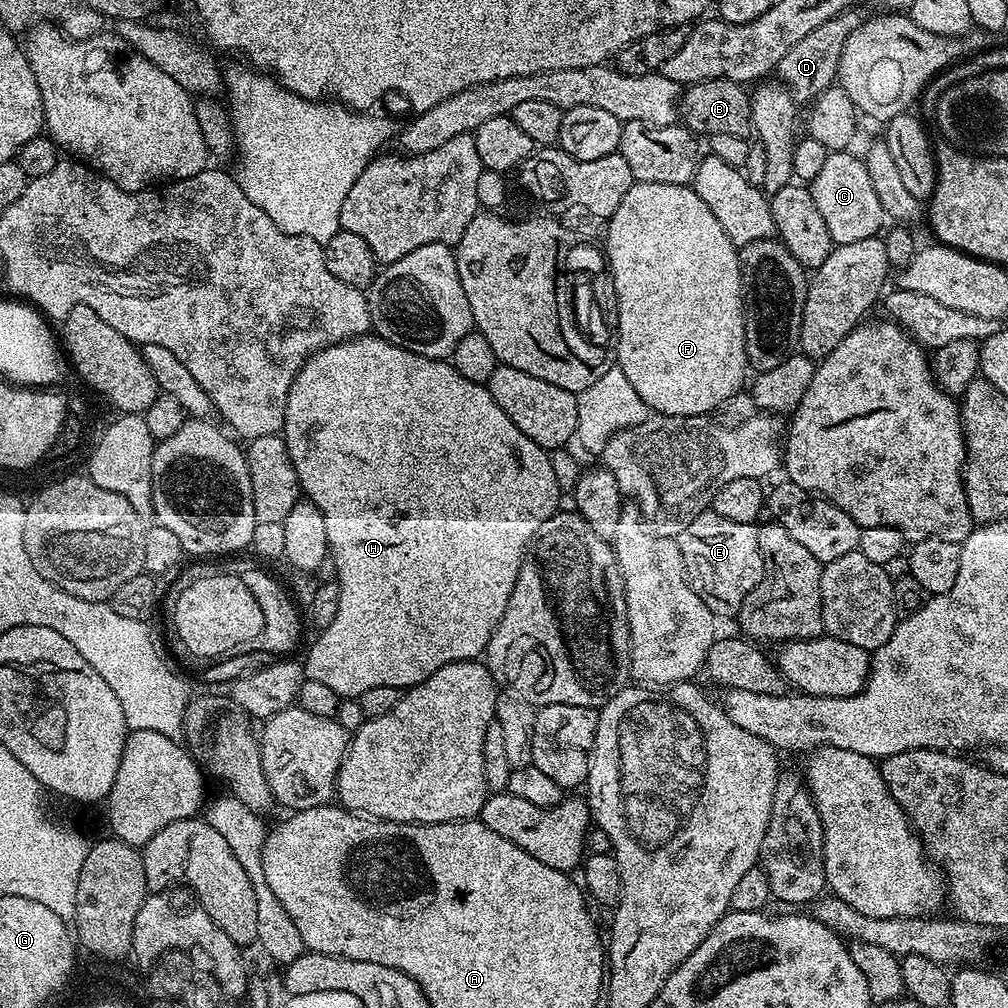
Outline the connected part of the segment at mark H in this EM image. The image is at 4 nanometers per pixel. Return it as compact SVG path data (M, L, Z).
M365 334L354 340L343 340L340 344L332 344L329 348L324 348L321 352L315 352L313 356L308 357L290 386L290 394L286 398L282 435L286 442L286 450L290 450L290 462L294 462L294 470L298 474L301 493L310 502L314 502L314 506L318 506L318 510L322 510L322 518L326 521L328 551L334 558L337 567L336 583L340 586L338 614L334 614L334 622L330 622L330 626L319 629L317 636L320 637L309 646L308 657L303 657L305 677L314 682L324 683L329 690L334 690L334 694L338 694L342 698L359 698L373 686L394 686L401 690L407 690L416 684L421 684L426 678L430 678L430 674L434 674L434 670L442 670L442 666L446 666L450 662L480 660L487 653L488 643L498 622L502 622L502 614L506 614L506 606L510 602L510 594L514 594L514 582L518 582L518 570L522 570L522 558L526 554L528 544L534 538L534 534L538 534L538 526L542 526L542 522L546 522L546 518L550 518L561 507L562 493L558 486L558 478L554 478L554 466L549 449L538 446L538 442L526 438L526 434L522 434L522 430L518 430L518 426L514 426L514 422L510 422L510 418L506 418L502 406L498 406L498 402L494 402L487 387L478 382L470 382L470 378L462 378L462 374L458 374L458 370L454 370L448 360L431 360L422 354L414 354L402 346L394 346L394 342L386 342L375 334Z

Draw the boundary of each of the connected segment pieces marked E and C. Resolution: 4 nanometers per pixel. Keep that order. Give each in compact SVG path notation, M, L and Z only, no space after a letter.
M711 510L698 514L686 530L682 530L674 537L678 550L682 550L682 562L684 563L684 573L688 576L688 583L706 602L706 606L718 618L724 616L735 617L740 611L742 602L746 602L746 594L758 586L758 582L764 573L764 563L762 562L762 550L758 550L758 527L756 524L746 522L730 522L730 518L722 518L722 514Z
M852 150L829 152L822 171L810 181L814 206L818 206L822 219L830 229L833 245L880 236L886 224L882 202L878 202L878 193L870 183L870 170L866 170L863 159L854 153Z

